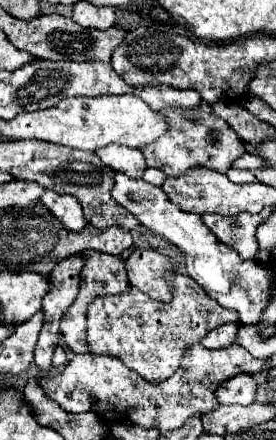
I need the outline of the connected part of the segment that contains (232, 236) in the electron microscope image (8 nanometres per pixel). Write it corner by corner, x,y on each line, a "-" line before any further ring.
205,214
201,216
203,224
227,246
233,246
241,258
255,258
257,254
257,240
255,230
259,222
253,222
253,214
239,214
233,218
225,218
219,214

